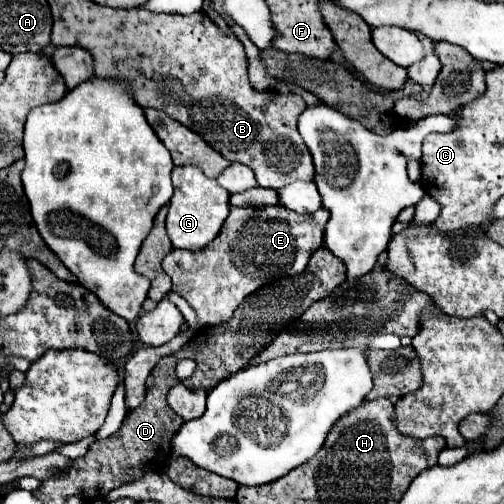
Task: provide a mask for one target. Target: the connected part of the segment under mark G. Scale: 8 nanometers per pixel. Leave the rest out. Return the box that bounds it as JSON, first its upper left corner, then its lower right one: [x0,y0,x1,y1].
[166,166,230,250]

